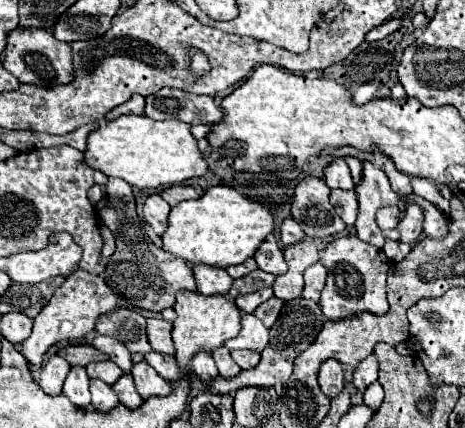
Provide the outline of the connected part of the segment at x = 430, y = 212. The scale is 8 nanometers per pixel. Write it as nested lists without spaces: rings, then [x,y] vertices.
[[[410,195],[410,197],[406,199],[406,203],[414,203],[414,201],[418,201],[418,205],[424,207],[424,233],[430,235],[430,237],[442,237],[442,235],[446,235],[448,217],[442,215],[432,203],[428,203],[428,201],[422,199],[422,197]]]

